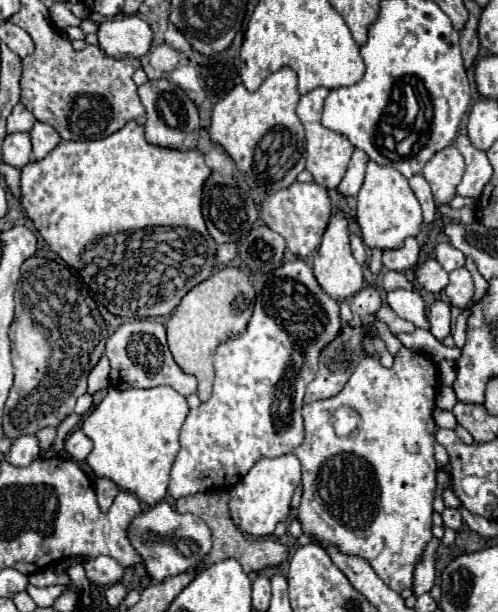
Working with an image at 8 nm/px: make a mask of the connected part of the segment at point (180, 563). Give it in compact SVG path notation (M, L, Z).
M166 501L156 503L152 509L144 511L138 519L134 519L134 523L130 525L130 541L142 555L146 571L156 581L164 581L168 577L196 567L212 549L212 533L208 525L192 513L182 515L174 511Z

